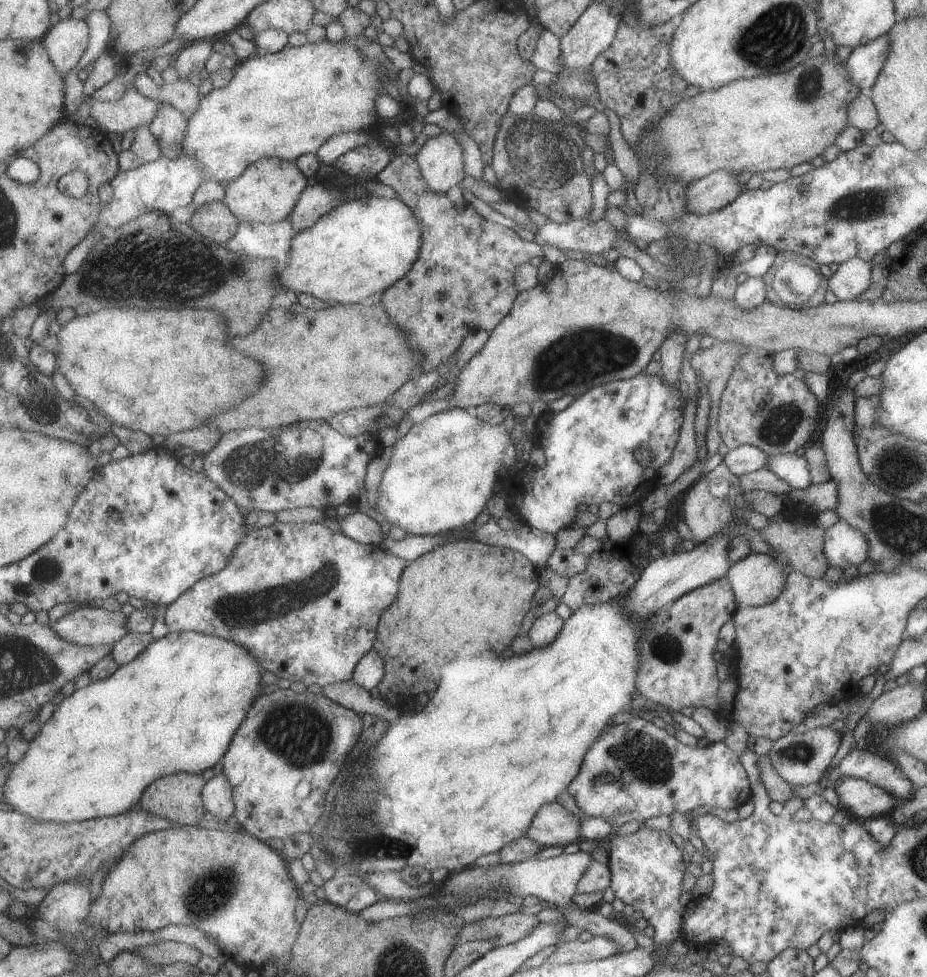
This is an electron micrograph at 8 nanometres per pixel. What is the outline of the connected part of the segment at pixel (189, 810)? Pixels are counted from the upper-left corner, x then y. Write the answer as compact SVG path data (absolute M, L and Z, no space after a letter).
M176 773L161 778L154 781L154 784L146 791L142 802L143 808L182 826L201 825L208 814L205 803L205 788L208 783L209 781L206 781L200 773Z

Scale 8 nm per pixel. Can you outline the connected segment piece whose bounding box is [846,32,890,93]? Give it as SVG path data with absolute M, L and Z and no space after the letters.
M888 32L868 44L854 48L846 61L846 66L848 66L850 80L860 88L861 92L869 93L874 86L874 82L886 62L888 52L890 52Z

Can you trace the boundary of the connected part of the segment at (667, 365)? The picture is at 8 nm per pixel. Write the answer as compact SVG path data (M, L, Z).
M680 330L670 332L660 348L660 366L658 375L666 384L678 385L681 380L682 354L686 348L686 334Z

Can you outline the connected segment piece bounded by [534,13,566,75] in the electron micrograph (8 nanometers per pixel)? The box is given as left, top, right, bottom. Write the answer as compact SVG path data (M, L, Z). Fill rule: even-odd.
M537 13L534 16L535 23L542 28L542 36L539 40L536 56L534 56L534 63L540 69L551 71L558 75L562 74L566 70L566 60L564 60L564 50L562 50L563 38L546 28L538 19Z

